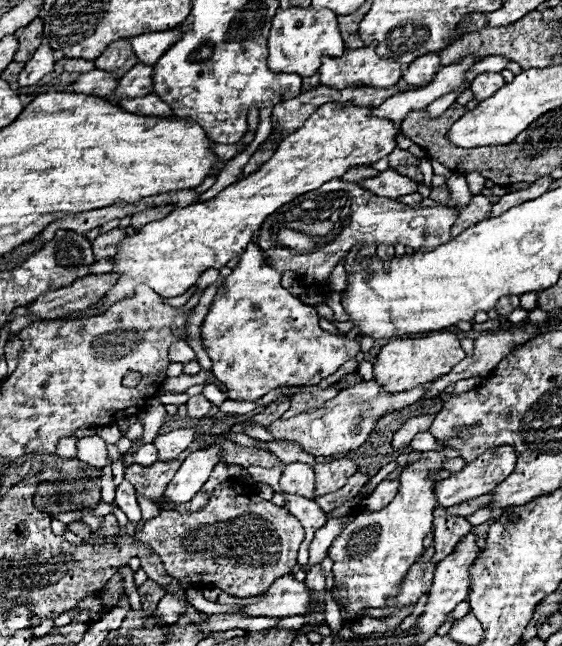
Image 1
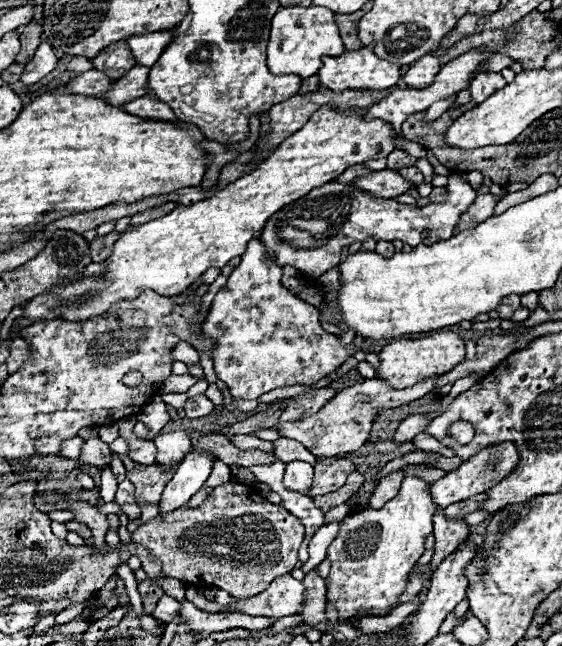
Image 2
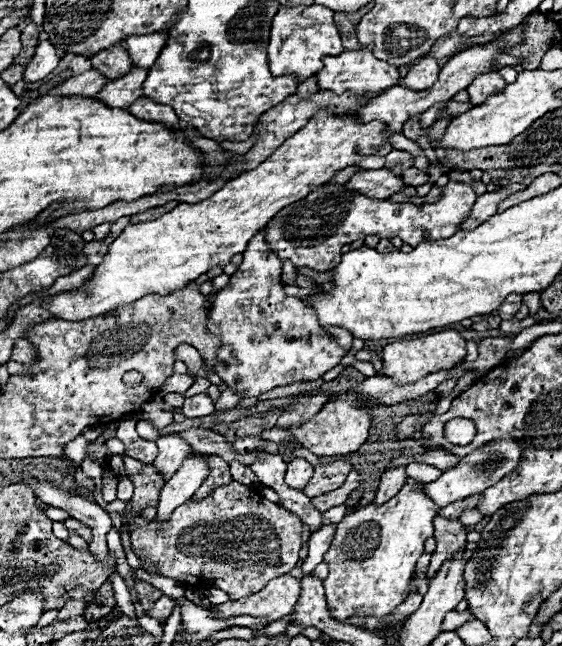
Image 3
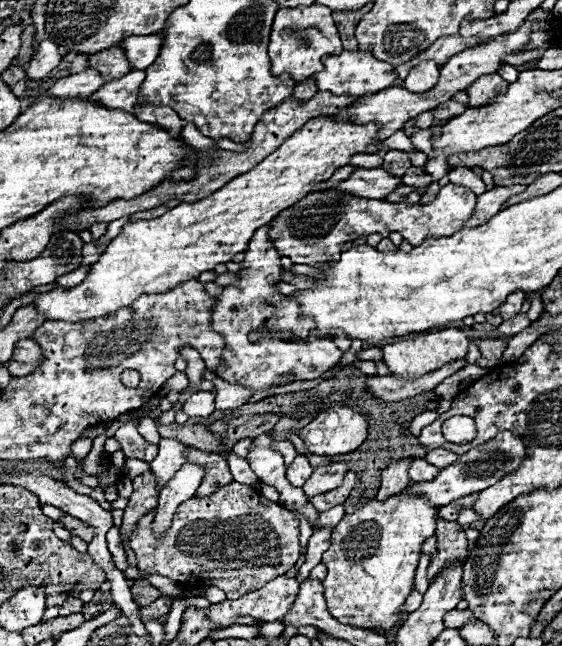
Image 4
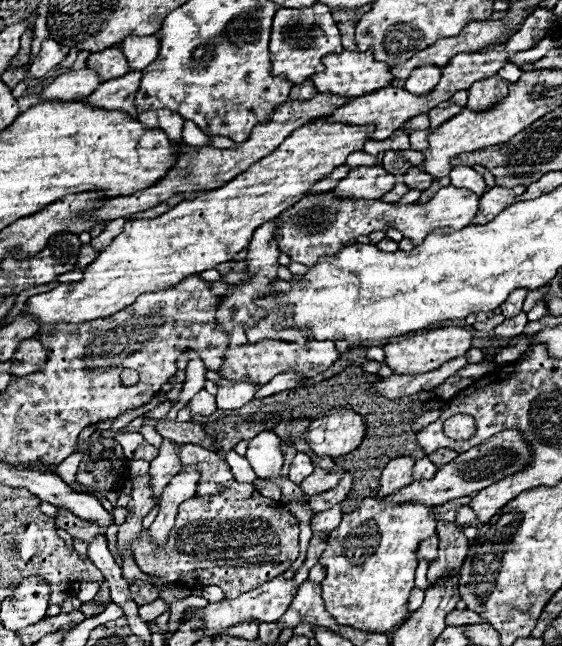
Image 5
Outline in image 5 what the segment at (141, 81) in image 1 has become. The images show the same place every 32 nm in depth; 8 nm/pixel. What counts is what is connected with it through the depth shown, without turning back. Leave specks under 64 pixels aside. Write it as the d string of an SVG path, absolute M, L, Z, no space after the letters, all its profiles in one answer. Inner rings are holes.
M128 72L118 80L108 80L100 84L98 90L94 90L92 96L88 96L84 102L104 110L122 110L137 119L134 96L138 92L140 80L142 80L142 72Z

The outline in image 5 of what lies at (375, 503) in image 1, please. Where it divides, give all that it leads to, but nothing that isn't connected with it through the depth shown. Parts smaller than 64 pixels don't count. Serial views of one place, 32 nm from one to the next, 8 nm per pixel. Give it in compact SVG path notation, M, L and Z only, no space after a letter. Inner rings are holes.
M402 456L394 458L388 462L388 466L382 470L380 476L380 490L378 496L388 496L390 492L396 492L398 488L404 488L412 480L412 466L414 458L412 456Z

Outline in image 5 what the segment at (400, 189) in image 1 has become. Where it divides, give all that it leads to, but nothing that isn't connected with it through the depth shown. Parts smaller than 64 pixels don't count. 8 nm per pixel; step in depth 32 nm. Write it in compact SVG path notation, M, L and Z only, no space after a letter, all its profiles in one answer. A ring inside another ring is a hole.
M358 166L350 170L350 174L338 182L334 194L340 198L364 198L364 200L380 200L388 194L396 184L396 176L388 174L380 166Z

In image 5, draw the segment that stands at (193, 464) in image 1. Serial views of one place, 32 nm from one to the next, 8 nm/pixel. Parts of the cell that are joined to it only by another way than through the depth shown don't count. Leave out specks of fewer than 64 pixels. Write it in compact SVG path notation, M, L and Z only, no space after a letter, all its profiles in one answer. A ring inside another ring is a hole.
M186 468L180 470L178 476L174 476L174 480L170 480L170 484L164 488L160 500L158 500L158 516L150 526L150 536L154 538L156 544L164 544L166 536L170 532L170 528L174 526L174 518L178 512L178 506L192 498L196 492L194 488L198 486L198 470L196 468Z

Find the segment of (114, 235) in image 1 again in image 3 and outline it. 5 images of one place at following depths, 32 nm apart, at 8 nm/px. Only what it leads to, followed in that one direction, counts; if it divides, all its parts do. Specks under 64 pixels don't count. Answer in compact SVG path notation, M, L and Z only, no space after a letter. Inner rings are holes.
M106 236L102 240L92 240L86 244L84 252L88 256L88 264L100 264L102 256L106 254L106 248L110 248L110 240L114 240L114 236Z

